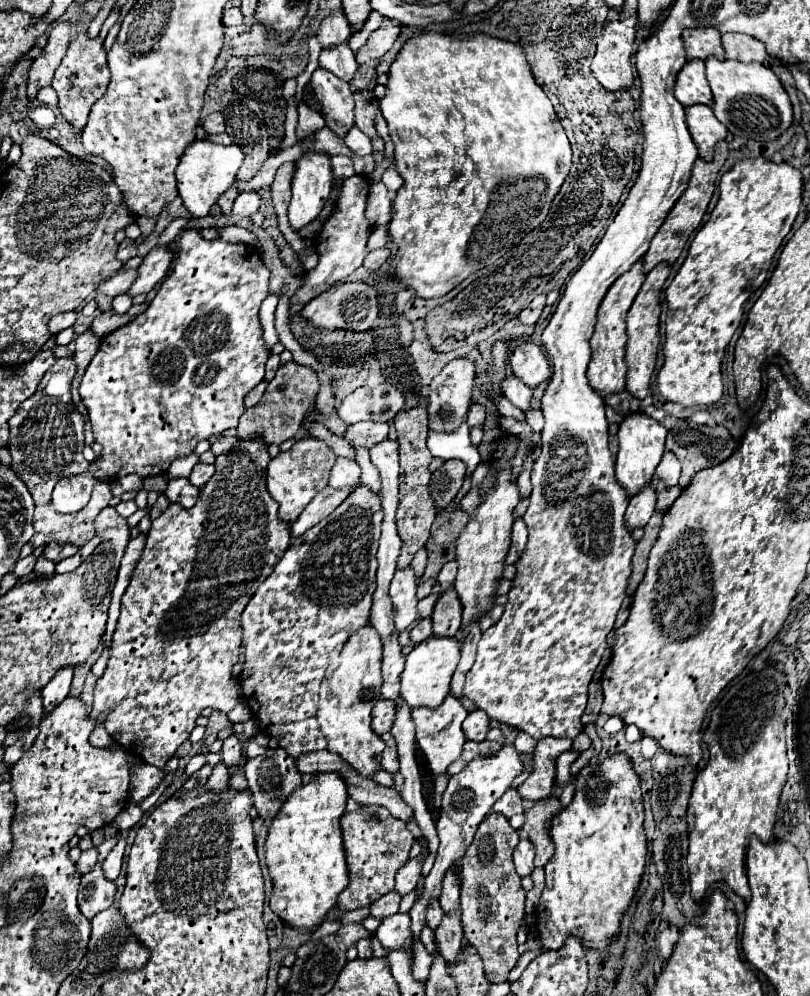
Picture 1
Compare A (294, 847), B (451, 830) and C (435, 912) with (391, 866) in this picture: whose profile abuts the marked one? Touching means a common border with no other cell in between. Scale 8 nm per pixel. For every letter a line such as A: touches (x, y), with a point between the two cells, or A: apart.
A: touches (345, 858)
B: apart
C: apart

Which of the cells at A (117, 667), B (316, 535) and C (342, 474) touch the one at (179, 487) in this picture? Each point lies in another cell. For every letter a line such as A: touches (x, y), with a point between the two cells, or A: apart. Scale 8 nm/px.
A: touches (183, 506)
B: apart
C: apart

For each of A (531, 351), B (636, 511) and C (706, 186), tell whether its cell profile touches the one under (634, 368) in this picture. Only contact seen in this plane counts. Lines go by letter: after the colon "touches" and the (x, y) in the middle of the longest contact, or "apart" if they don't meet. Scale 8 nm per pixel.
A: apart
B: apart
C: touches (658, 264)

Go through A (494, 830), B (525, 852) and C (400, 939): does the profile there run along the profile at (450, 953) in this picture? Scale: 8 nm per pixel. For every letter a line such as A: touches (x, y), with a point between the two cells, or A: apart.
A: touches (462, 929)
B: apart
C: apart

